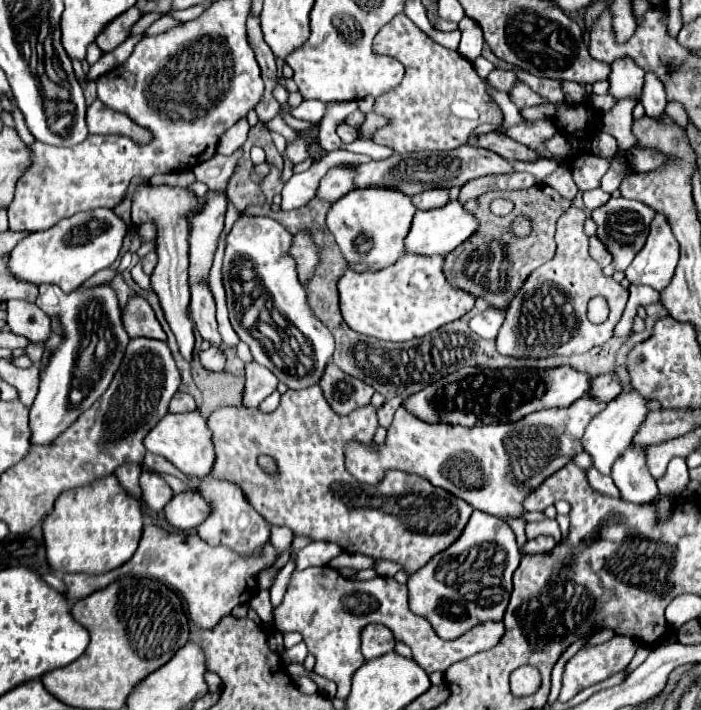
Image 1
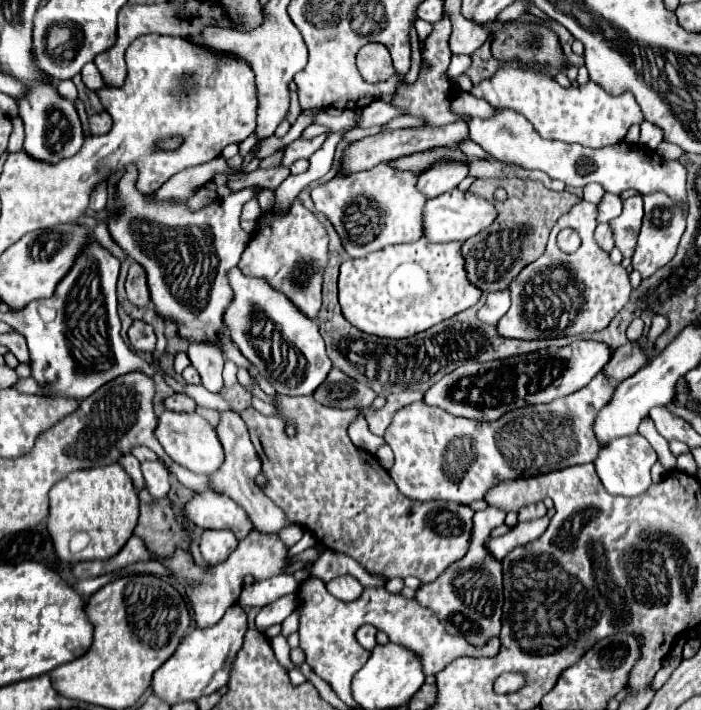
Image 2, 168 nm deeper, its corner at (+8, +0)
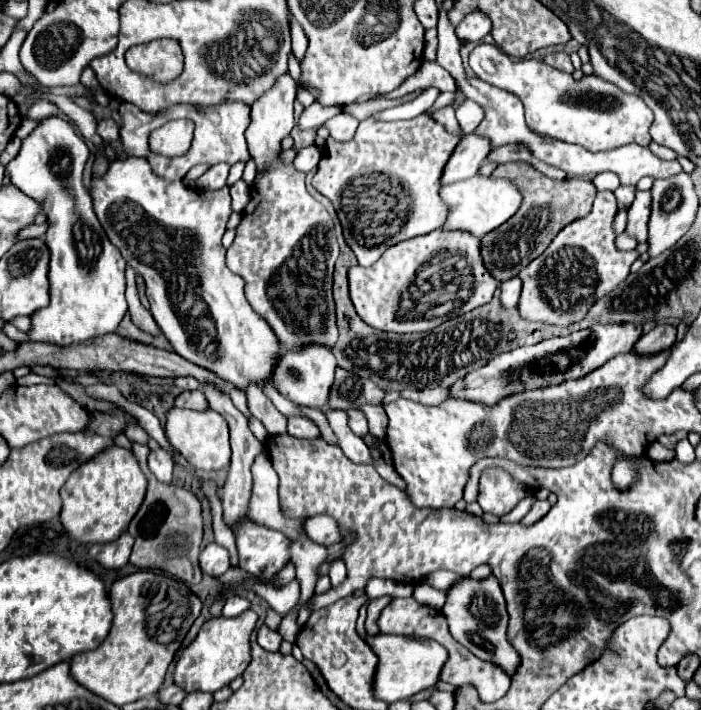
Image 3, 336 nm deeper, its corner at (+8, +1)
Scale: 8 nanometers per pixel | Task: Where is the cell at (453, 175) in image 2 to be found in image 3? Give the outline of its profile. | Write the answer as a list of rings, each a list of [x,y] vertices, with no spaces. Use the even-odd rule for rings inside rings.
[[[482,134],[464,136],[446,164],[446,170],[442,174],[442,184],[452,184],[474,176],[480,170],[482,162],[488,158],[490,150],[492,146],[486,136]]]

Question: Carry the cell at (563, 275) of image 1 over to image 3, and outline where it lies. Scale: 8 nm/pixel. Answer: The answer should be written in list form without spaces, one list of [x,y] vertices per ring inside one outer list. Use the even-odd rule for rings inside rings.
[[[598,192],[592,212],[580,220],[568,224],[552,244],[532,260],[524,270],[520,270],[520,278],[524,282],[522,296],[518,302],[520,314],[526,320],[534,322],[550,322],[556,326],[570,326],[582,320],[588,308],[608,292],[612,292],[620,282],[630,274],[632,262],[640,256],[636,250],[620,252],[614,244],[616,232],[612,228],[614,216],[618,212],[616,196],[612,192]],[[582,294],[594,294],[582,298]],[[552,318],[552,320],[548,320]]]

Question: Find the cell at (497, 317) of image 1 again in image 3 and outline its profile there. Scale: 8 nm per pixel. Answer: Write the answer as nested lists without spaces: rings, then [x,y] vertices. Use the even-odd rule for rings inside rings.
[[[516,276],[516,278],[510,278],[506,282],[500,284],[500,300],[506,308],[512,308],[518,304],[518,298],[520,298],[520,292],[522,292],[522,280]]]

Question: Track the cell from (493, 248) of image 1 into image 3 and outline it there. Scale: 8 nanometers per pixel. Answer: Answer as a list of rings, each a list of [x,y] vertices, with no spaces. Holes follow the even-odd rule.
[[[504,162],[494,170],[492,176],[510,178],[524,196],[524,202],[516,212],[516,216],[512,216],[512,220],[508,220],[498,230],[482,238],[484,264],[496,280],[504,282],[514,278],[524,266],[528,266],[534,258],[538,258],[564,226],[590,214],[596,196],[596,186],[590,180],[582,178],[566,178],[566,180],[546,178],[542,172],[534,170],[528,162]]]

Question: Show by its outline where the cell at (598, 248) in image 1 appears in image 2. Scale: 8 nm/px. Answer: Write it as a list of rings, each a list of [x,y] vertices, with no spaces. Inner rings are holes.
[[[600,223],[600,225],[596,227],[596,231],[594,231],[594,241],[596,241],[606,253],[610,253],[610,251],[614,249],[614,239],[612,239],[612,231],[610,231],[608,223]]]

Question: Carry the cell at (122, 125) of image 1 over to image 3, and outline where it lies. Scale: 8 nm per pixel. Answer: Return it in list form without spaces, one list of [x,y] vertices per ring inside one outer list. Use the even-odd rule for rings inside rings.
[[[100,120],[98,122],[98,134],[102,136],[102,140],[106,142],[116,142],[120,138],[118,134],[118,124],[114,120]]]

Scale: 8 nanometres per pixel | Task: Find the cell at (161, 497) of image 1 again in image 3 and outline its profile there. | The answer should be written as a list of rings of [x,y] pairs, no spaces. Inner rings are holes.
[[[158,448],[154,452],[150,452],[148,456],[148,466],[152,470],[152,474],[160,480],[160,482],[172,482],[172,472],[174,472],[174,458],[168,450]]]

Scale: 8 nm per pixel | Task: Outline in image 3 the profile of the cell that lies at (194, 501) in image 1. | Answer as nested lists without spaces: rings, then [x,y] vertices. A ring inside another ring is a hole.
[[[242,522],[234,530],[240,568],[272,584],[276,574],[290,562],[290,542],[284,534],[256,522]]]

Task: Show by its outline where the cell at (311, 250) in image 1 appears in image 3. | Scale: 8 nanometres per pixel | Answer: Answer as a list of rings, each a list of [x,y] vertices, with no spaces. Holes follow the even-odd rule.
[[[284,74],[276,80],[276,84],[252,106],[252,122],[246,130],[246,140],[250,148],[250,156],[256,162],[256,178],[250,190],[250,202],[244,208],[242,220],[236,228],[236,236],[232,246],[228,248],[228,268],[240,274],[246,280],[246,298],[250,306],[266,318],[276,336],[280,338],[286,350],[300,350],[308,344],[320,344],[326,348],[334,348],[338,342],[338,326],[336,326],[336,308],[332,298],[332,272],[334,262],[338,258],[338,242],[334,234],[334,224],[326,208],[310,196],[306,190],[304,172],[298,172],[292,164],[284,164],[280,160],[282,146],[280,142],[292,132],[294,122],[294,104],[296,84],[290,74]]]

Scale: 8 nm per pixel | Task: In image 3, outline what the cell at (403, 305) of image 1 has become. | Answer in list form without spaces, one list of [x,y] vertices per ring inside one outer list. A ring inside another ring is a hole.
[[[442,228],[394,244],[370,268],[350,268],[348,280],[358,316],[384,332],[430,330],[454,316],[488,304],[500,284],[482,266],[478,238],[464,230]]]

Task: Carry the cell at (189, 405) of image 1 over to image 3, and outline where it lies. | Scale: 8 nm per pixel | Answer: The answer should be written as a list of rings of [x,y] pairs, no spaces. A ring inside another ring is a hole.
[[[192,390],[192,392],[182,392],[176,398],[178,408],[190,408],[190,410],[208,410],[208,402],[202,390]]]

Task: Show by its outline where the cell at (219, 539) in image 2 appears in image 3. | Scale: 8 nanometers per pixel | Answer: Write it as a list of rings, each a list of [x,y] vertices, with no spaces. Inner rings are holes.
[[[216,542],[208,544],[200,554],[200,568],[202,568],[202,572],[206,572],[212,578],[220,578],[230,568],[228,550],[218,546]]]

